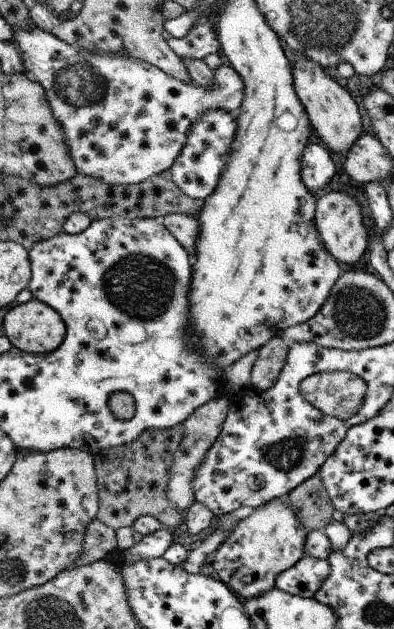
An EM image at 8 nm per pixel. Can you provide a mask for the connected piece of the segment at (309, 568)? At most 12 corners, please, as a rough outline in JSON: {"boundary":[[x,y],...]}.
{"boundary":[[303,558],[275,587],[313,598],[330,573],[325,559]]}

